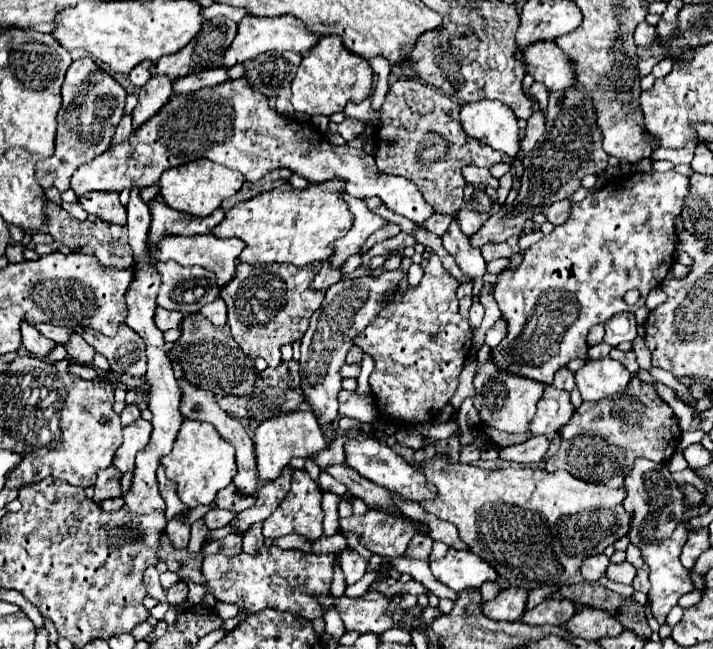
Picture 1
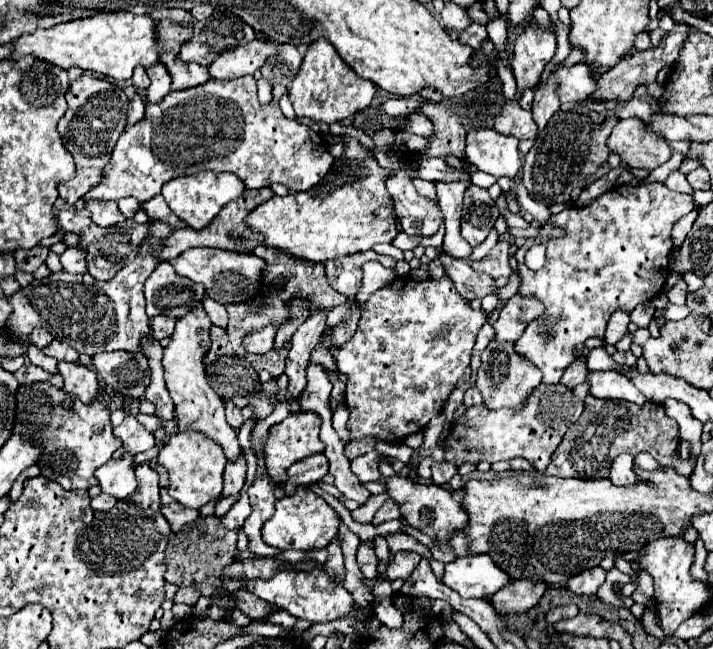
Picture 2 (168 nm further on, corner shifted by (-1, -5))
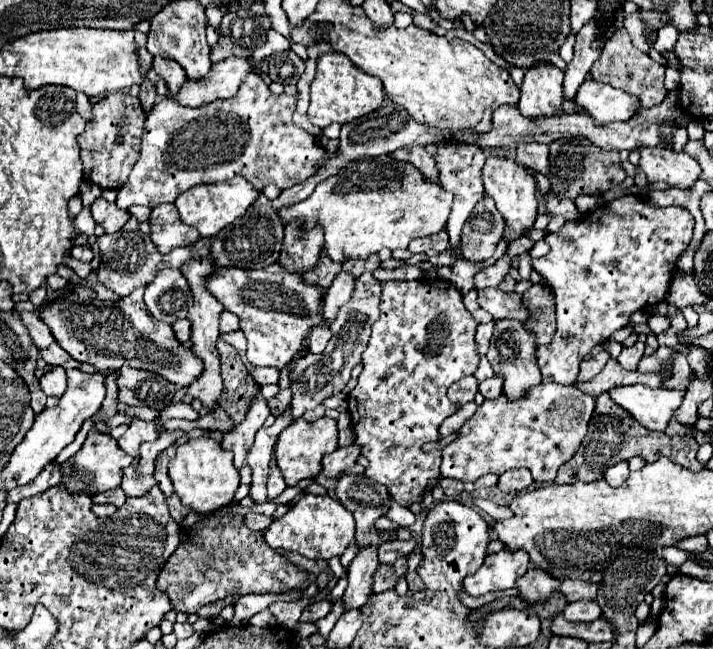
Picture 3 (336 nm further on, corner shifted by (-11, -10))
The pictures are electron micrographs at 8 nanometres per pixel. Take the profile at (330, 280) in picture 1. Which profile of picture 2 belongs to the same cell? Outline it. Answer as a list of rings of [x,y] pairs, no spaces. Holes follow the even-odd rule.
[[[373,250],[369,252],[357,252],[345,258],[333,258],[329,262],[325,262],[327,268],[327,280],[333,286],[333,290],[345,294],[345,296],[355,296],[357,290],[361,288],[361,266],[367,260],[377,260],[381,262],[385,268],[393,268],[397,264],[397,260],[393,260],[391,256],[379,256]]]

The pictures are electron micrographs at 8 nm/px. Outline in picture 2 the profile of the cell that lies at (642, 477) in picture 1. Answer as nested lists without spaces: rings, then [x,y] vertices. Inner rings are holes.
[[[619,454],[613,460],[613,466],[609,468],[609,480],[613,484],[635,484],[637,476],[633,474],[633,458],[629,454]]]

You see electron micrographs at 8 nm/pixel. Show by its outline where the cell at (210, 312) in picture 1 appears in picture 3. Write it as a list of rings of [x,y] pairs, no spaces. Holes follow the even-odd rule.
[[[223,311],[221,313],[221,333],[229,333],[229,331],[237,331],[239,329],[239,319],[237,315]]]

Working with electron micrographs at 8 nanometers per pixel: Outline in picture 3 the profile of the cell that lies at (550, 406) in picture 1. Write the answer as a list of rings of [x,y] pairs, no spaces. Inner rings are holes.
[[[543,383],[527,391],[527,397],[507,403],[503,397],[483,401],[475,415],[463,423],[457,439],[443,447],[441,475],[475,481],[487,473],[503,473],[509,469],[527,467],[537,483],[553,483],[557,469],[579,449],[589,419],[595,409],[595,399],[583,395],[575,385]]]

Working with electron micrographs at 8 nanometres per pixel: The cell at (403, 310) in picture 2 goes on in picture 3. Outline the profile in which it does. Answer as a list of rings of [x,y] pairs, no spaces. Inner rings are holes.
[[[417,279],[417,281],[385,281],[383,283],[383,295],[381,295],[381,317],[375,321],[373,325],[373,333],[371,333],[371,339],[369,339],[369,345],[367,349],[363,351],[363,371],[359,375],[359,381],[357,381],[357,387],[349,393],[349,413],[351,413],[351,425],[353,425],[353,433],[355,433],[355,445],[361,449],[361,455],[369,459],[369,467],[365,469],[365,477],[375,481],[375,483],[381,483],[389,489],[391,497],[403,505],[403,507],[409,507],[411,503],[415,501],[421,501],[423,499],[423,493],[427,489],[429,483],[437,485],[441,473],[439,473],[439,463],[441,463],[441,451],[431,451],[431,453],[425,453],[421,447],[427,443],[427,441],[437,441],[439,433],[439,425],[455,413],[455,405],[447,399],[447,389],[451,383],[459,381],[461,377],[467,377],[467,375],[473,375],[479,367],[479,351],[477,351],[477,341],[475,341],[475,333],[477,333],[477,321],[475,317],[467,311],[467,307],[463,305],[463,295],[455,289],[453,283],[449,281],[443,281],[443,279]]]

